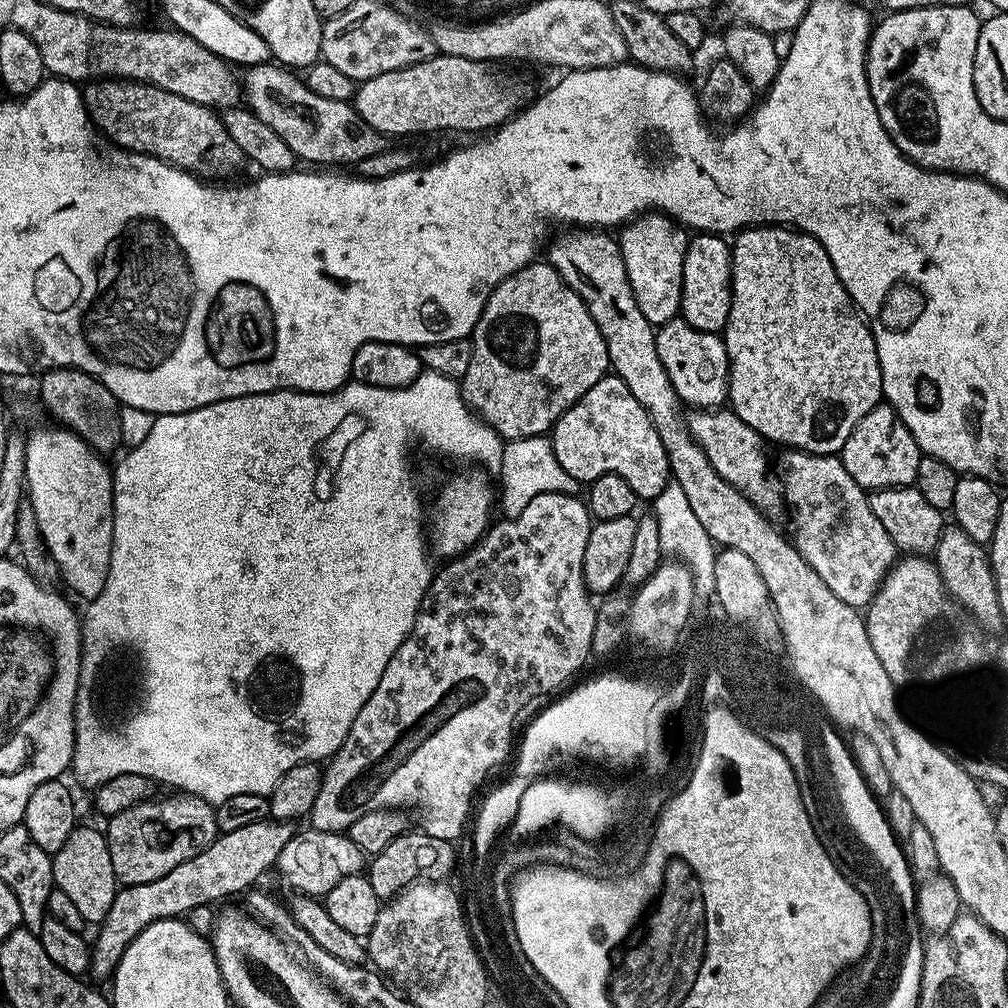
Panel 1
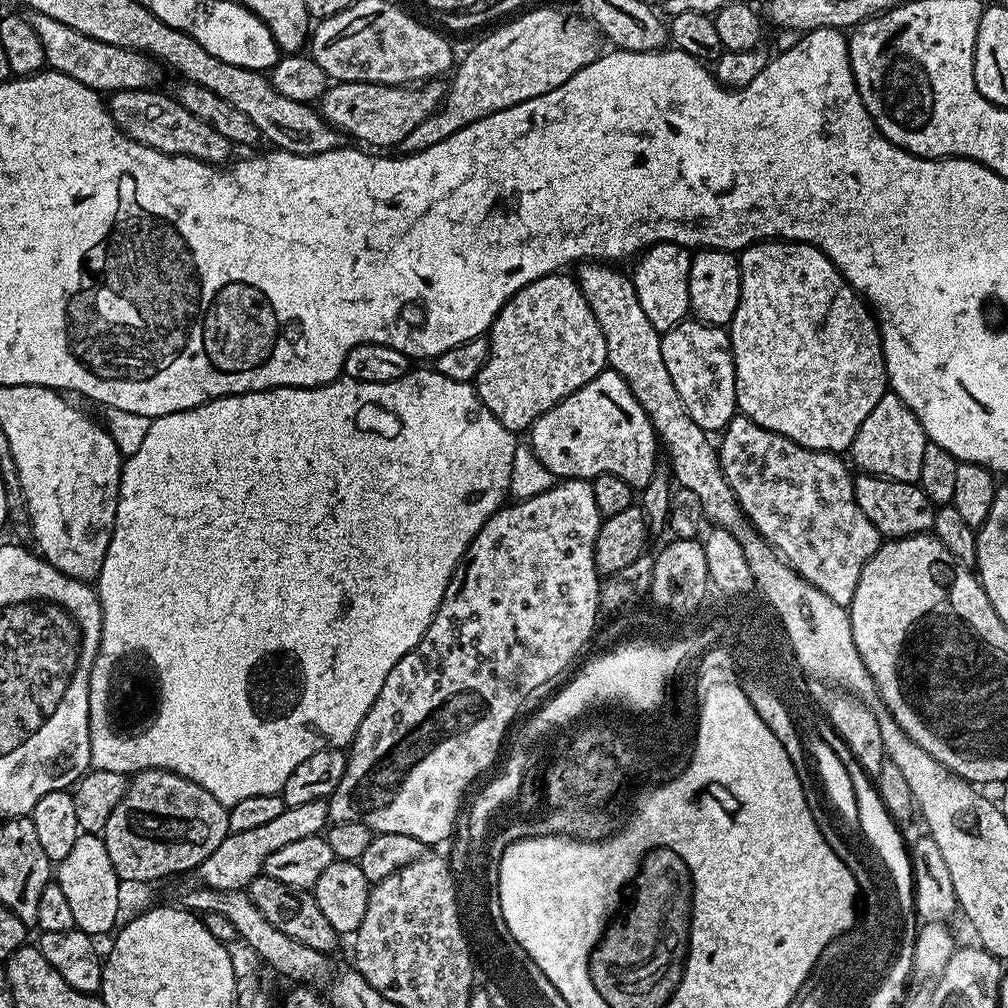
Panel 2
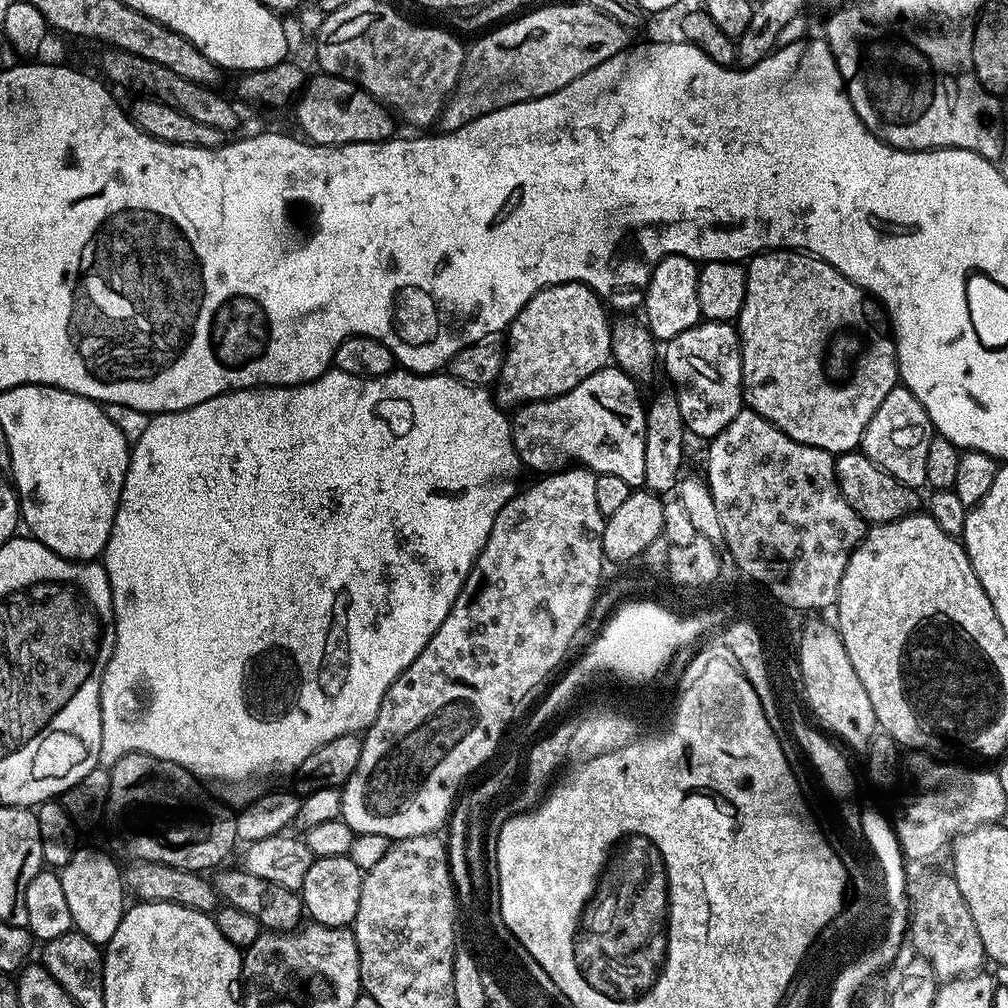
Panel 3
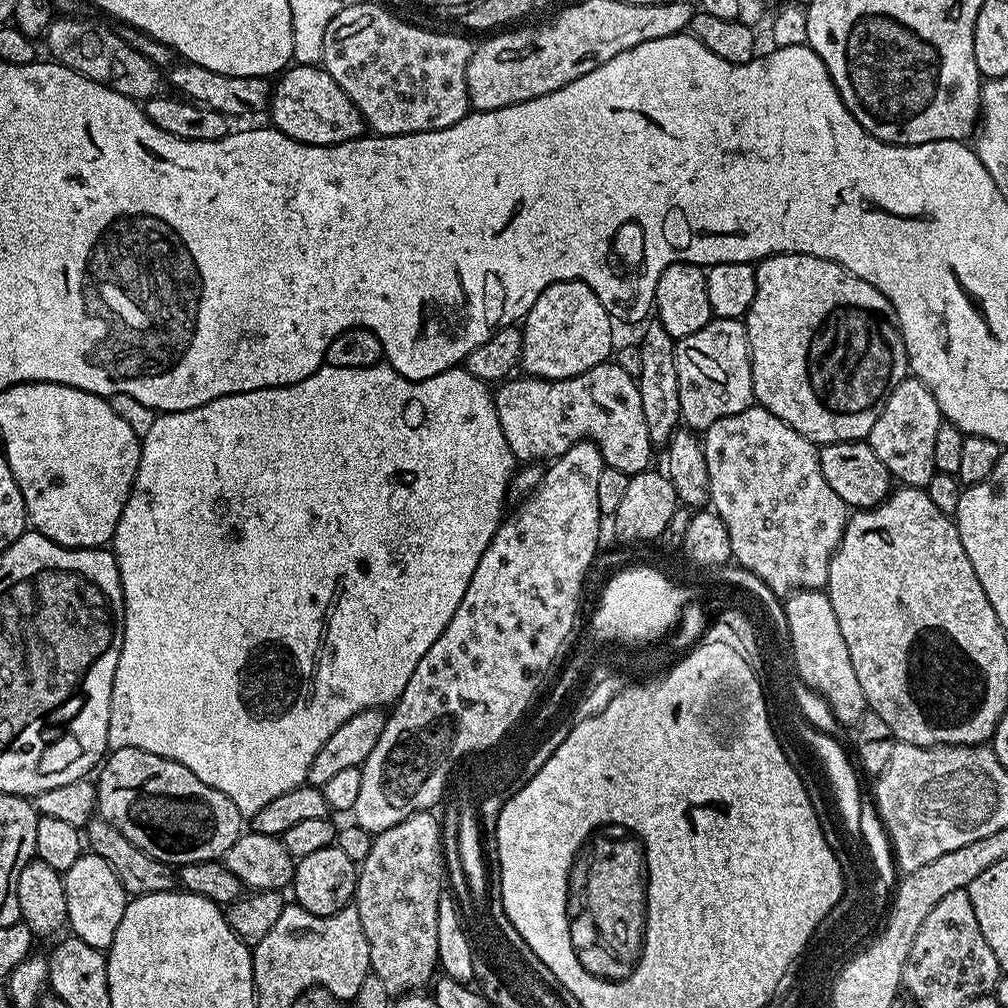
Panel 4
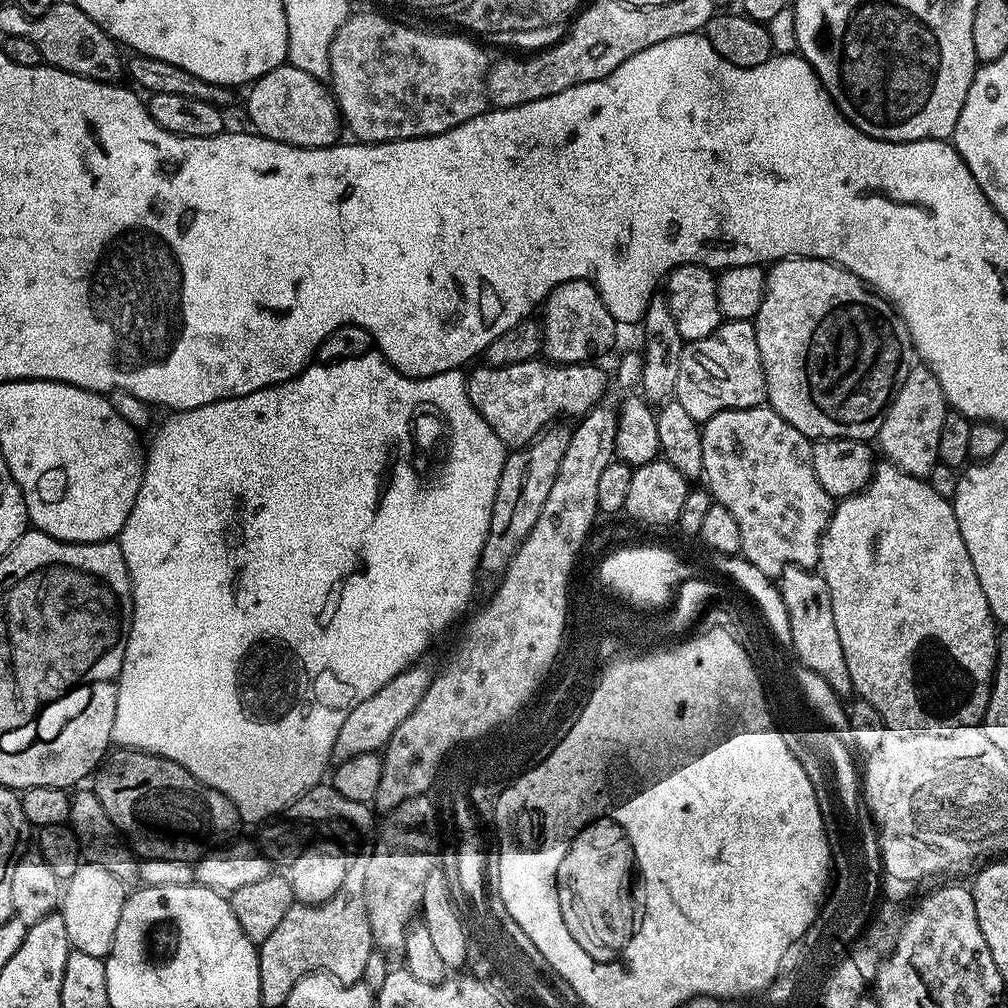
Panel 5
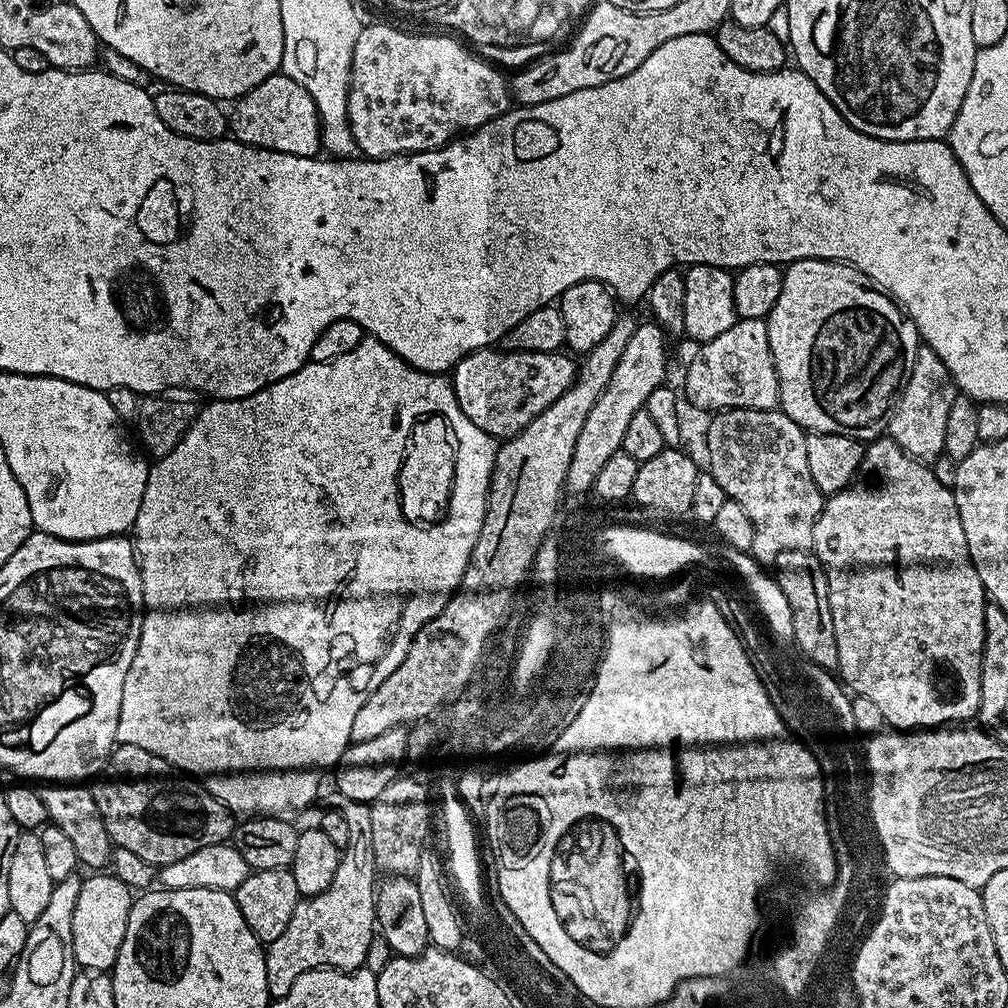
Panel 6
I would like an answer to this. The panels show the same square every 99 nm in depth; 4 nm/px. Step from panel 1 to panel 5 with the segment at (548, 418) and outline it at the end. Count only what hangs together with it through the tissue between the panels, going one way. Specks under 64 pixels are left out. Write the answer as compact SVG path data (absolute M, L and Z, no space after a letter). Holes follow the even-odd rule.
M571 280L559 284L542 305L544 330L543 355L553 364L583 364L592 358L600 358L616 340L618 325L601 298L596 285L587 280Z

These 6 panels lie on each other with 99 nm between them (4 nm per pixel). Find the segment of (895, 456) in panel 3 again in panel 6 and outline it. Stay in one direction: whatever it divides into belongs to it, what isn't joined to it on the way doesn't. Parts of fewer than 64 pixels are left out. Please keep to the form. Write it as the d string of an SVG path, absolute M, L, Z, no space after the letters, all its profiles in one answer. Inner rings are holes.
M921 346L914 354L914 370L910 370L906 390L901 394L898 406L892 410L887 435L916 460L931 462L938 459L944 455L946 418L957 394L950 370L946 370L946 362L942 362L934 350Z

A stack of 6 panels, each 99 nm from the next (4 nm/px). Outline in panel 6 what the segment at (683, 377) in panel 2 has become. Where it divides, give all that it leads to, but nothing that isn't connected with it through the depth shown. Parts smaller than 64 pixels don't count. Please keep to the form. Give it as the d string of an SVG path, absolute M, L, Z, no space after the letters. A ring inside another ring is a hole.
M737 319L730 330L718 334L718 338L710 342L700 344L697 349L688 364L684 390L682 388L683 395L694 406L707 410L753 408L770 412L779 405L778 374L770 354L767 319Z

